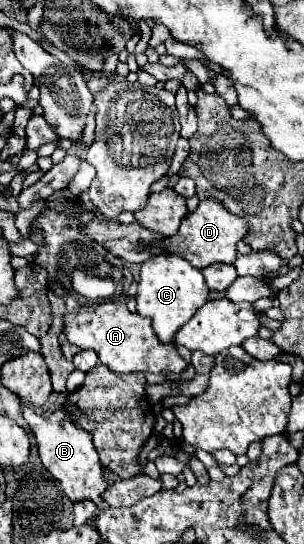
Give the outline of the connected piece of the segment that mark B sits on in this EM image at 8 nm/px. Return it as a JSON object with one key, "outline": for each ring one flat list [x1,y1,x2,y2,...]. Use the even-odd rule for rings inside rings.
{"outline":[[27,408,27,412,23,412,23,416,33,430,45,470,61,484,67,498,71,502,93,500,103,510,105,502,103,502,101,494,109,488,109,484,103,478,103,466,101,466,99,454,91,442,91,434,85,432,83,428,77,428,75,424,71,424,69,416,63,410,57,410,51,418,43,418,35,410]]}

